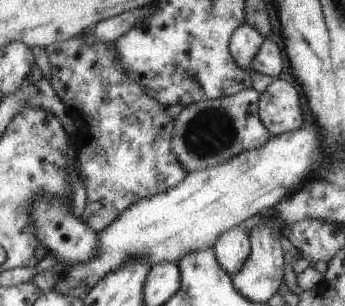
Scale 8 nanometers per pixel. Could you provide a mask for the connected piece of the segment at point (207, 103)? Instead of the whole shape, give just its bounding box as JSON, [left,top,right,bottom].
[169,87,270,173]

